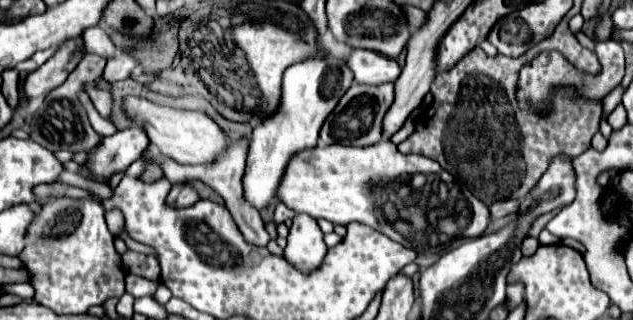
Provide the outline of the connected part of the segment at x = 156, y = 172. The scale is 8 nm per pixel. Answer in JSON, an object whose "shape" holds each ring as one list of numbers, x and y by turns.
{"shape":[[145,150,145,154,141,156,141,160,145,160,145,170,143,170,143,174,139,176,139,180,151,184,151,182,157,182,159,178,163,178,163,170,161,170,159,164,155,164,151,150]]}

